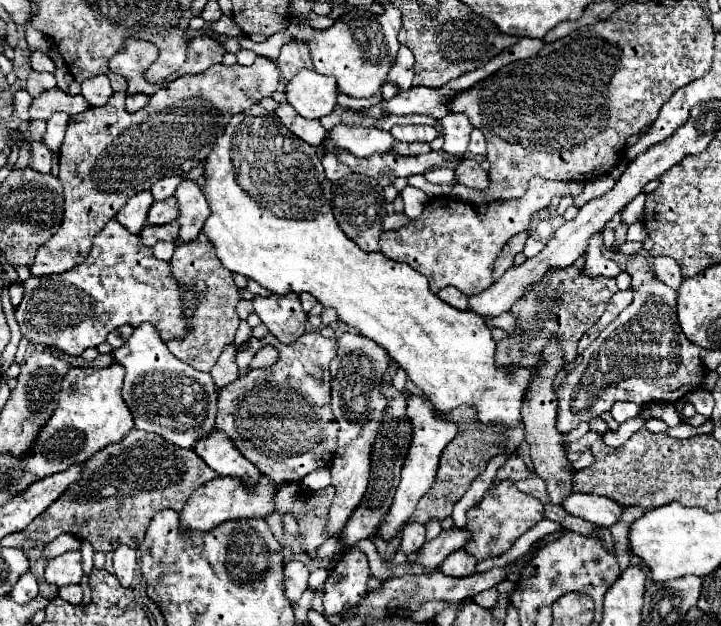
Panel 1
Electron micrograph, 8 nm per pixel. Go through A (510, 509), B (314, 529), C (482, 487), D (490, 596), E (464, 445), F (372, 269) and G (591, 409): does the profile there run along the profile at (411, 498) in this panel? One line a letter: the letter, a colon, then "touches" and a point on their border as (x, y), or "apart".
A: apart
B: apart
C: apart
D: apart
E: touches (438, 464)
F: touches (434, 405)
G: apart

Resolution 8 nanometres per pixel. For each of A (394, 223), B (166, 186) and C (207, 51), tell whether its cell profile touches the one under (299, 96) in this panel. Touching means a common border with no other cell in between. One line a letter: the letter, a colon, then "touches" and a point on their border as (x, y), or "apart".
A: apart
B: apart
C: apart

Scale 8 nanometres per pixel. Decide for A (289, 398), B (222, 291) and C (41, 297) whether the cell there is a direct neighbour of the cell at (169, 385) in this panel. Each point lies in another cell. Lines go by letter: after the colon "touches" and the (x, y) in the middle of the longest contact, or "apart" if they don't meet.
A: touches (216, 410)
B: touches (183, 361)
C: touches (154, 326)

